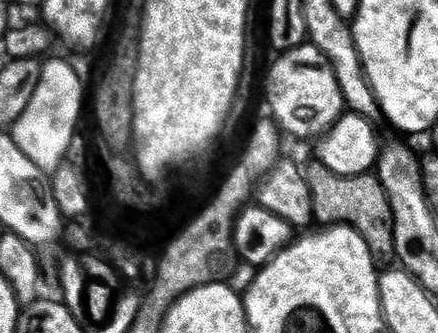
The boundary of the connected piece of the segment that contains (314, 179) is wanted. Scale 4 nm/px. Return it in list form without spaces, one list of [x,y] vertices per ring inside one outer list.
[[[312,160],[309,166],[303,167],[304,175],[306,176],[306,184],[310,188],[310,196],[314,200],[314,212],[312,213],[313,219],[321,227],[325,226],[349,226],[354,228],[354,232],[358,232],[358,236],[362,236],[362,240],[366,240],[366,244],[370,248],[373,258],[376,259],[377,263],[388,264],[384,262],[393,261],[396,258],[396,245],[394,244],[394,212],[390,208],[390,196],[386,196],[386,188],[382,188],[379,177],[375,173],[369,172],[366,174],[359,174],[358,176],[338,176],[338,172],[330,172],[330,168],[326,168],[320,163],[319,160]]]

